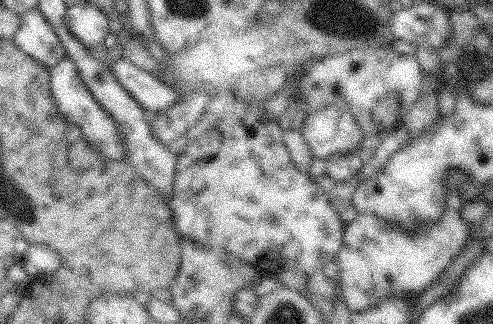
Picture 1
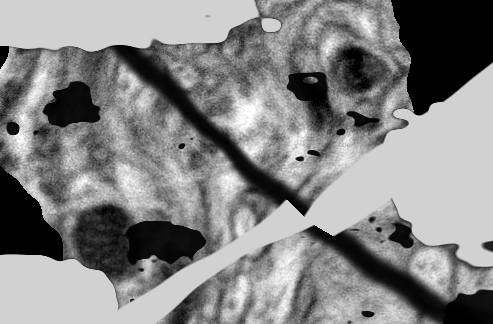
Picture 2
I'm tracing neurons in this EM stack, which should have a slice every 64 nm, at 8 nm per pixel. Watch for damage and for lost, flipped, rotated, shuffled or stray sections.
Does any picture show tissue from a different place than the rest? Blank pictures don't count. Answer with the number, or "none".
none

